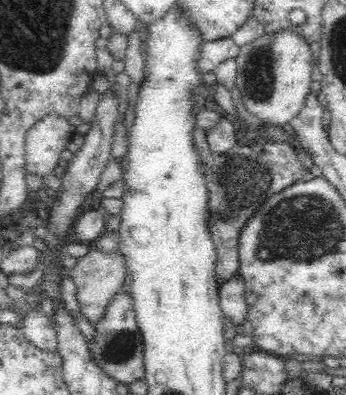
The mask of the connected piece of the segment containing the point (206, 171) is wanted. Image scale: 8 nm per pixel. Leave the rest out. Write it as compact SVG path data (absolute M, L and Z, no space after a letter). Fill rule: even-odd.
M195 123L190 129L190 141L194 153L198 159L198 173L203 177L203 186L207 188L207 234L210 241L215 246L215 254L217 261L215 263L214 279L217 285L223 285L235 277L240 277L240 236L248 227L250 220L258 213L258 210L264 205L266 200L272 196L279 194L281 191L287 190L293 184L299 182L307 169L297 160L297 151L291 144L281 143L254 143L253 145L239 146L236 144L227 151L213 151L207 142L206 131L203 126Z

